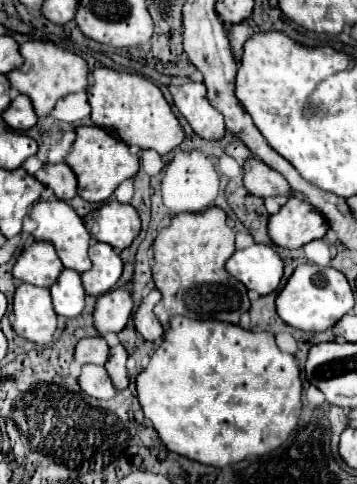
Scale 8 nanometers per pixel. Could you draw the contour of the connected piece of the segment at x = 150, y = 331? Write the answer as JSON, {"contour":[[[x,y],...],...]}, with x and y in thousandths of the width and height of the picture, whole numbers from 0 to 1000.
{"contour":[[[426,597],[392,626],[392,634],[375,647],[375,671],[381,684],[409,700],[409,705],[443,705],[459,692],[459,680],[448,671],[448,663],[437,659],[437,651],[426,647],[431,630],[454,618],[443,597]]]}

